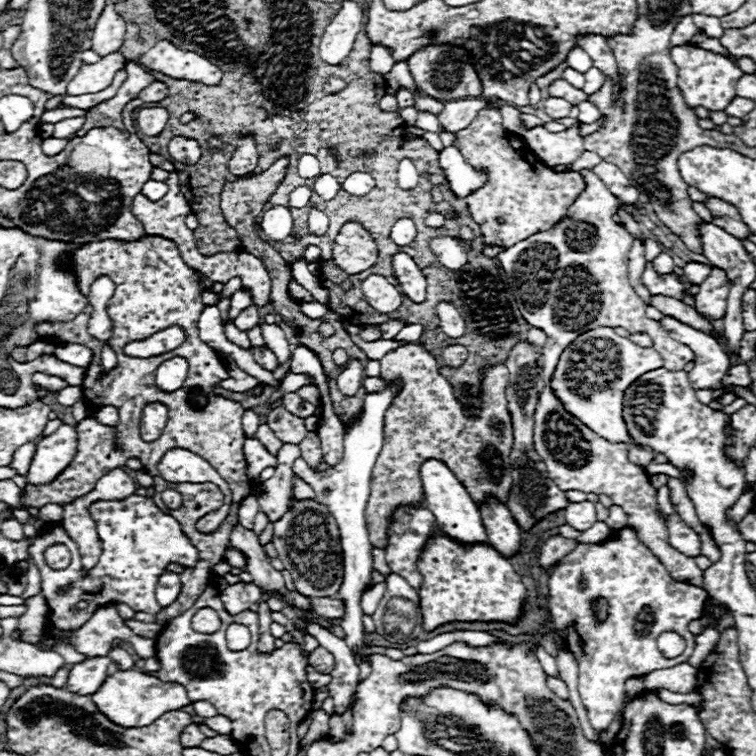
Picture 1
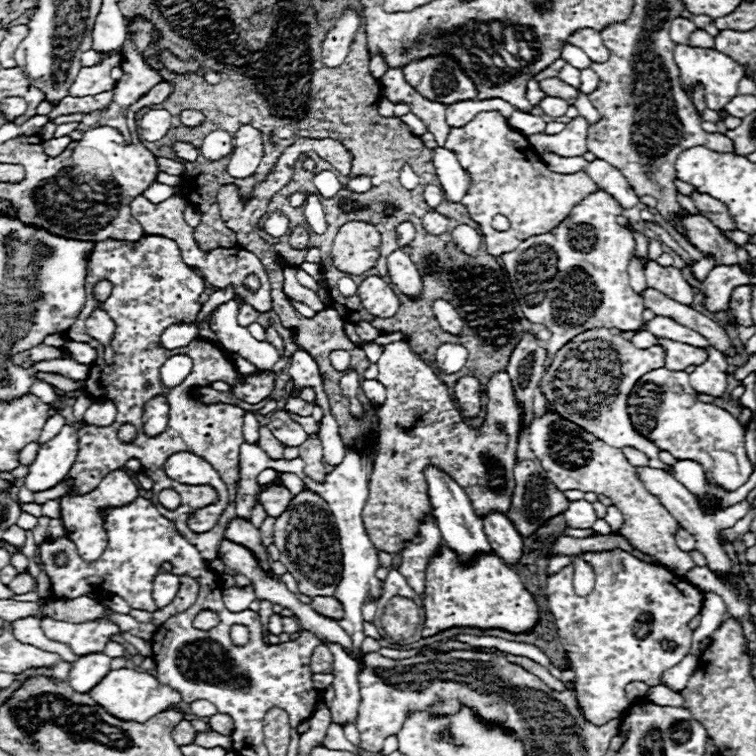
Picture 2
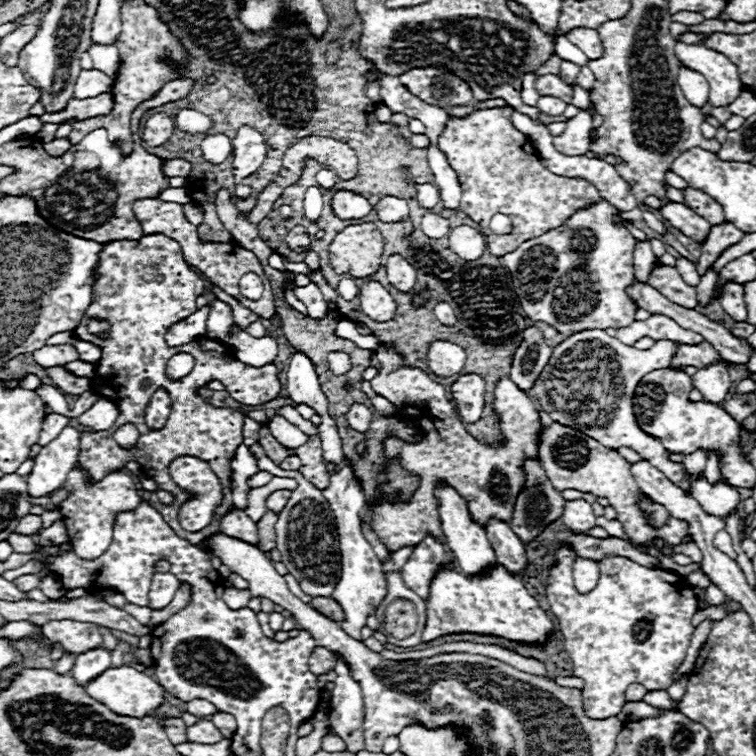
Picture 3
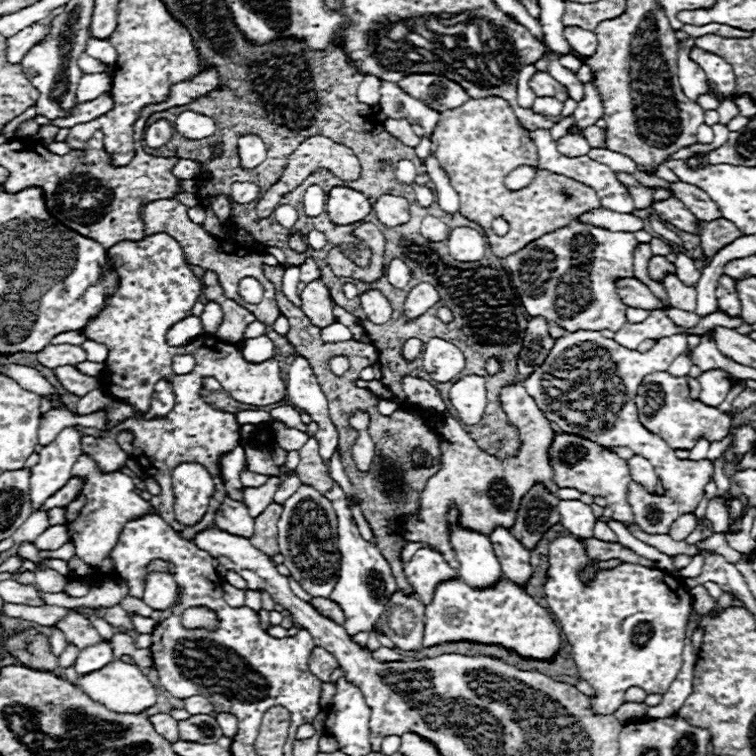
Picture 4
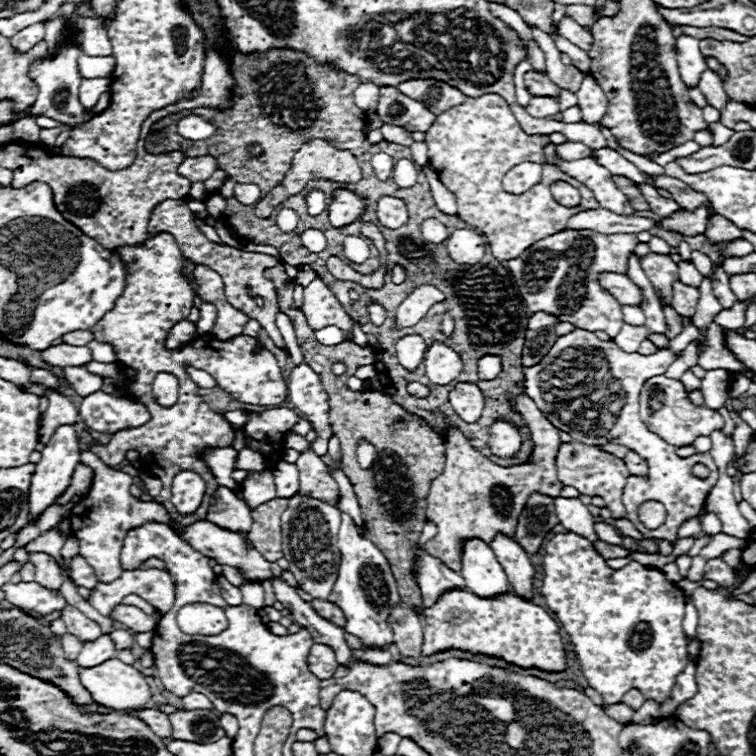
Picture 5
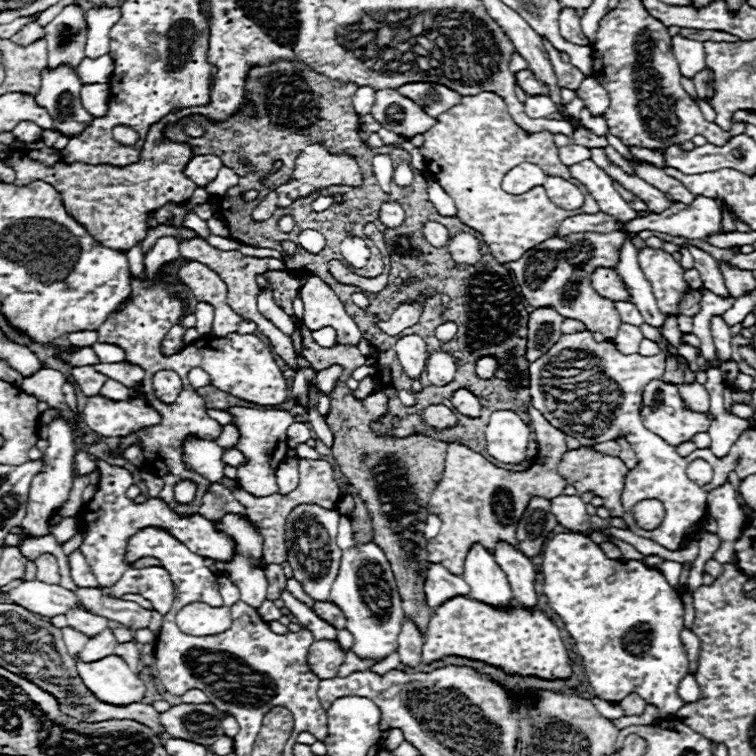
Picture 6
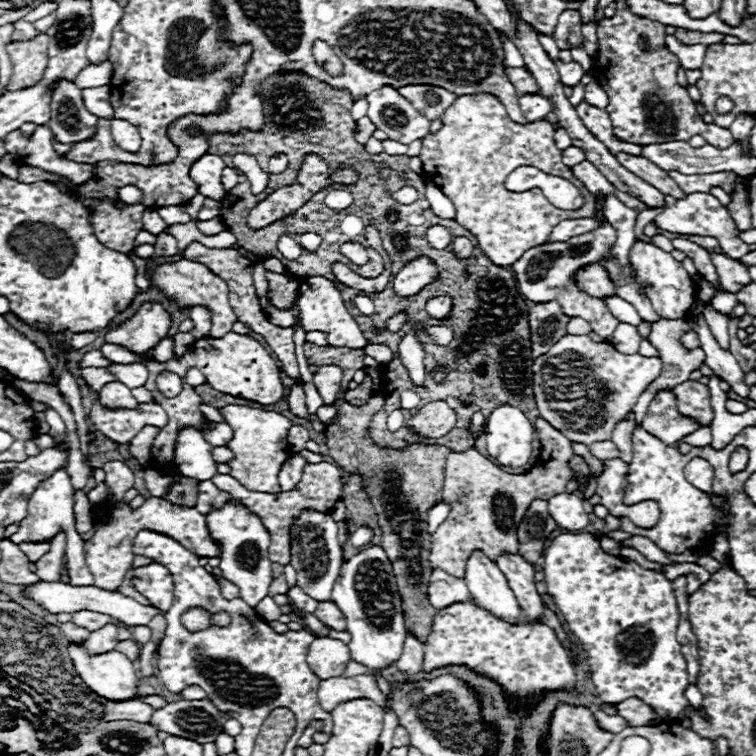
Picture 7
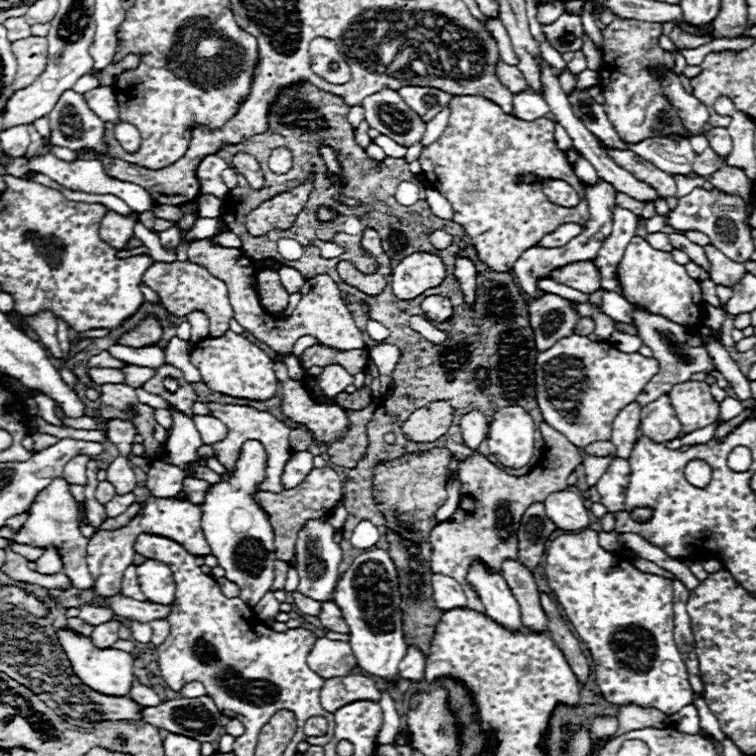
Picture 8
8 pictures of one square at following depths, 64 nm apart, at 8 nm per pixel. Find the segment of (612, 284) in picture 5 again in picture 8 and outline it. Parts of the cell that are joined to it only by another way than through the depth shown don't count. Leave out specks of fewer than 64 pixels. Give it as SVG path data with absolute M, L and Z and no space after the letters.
M580 262L580 264L570 264L568 268L556 270L552 278L560 284L566 284L570 288L576 288L584 294L592 294L600 290L600 272L592 262Z

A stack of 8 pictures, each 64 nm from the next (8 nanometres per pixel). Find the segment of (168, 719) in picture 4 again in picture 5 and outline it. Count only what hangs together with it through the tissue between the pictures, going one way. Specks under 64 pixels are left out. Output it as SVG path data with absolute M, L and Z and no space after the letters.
M142 708L142 710L132 710L128 712L132 716L140 716L150 728L152 732L156 732L162 738L170 738L172 736L172 724L168 720L168 714L160 712L160 710L152 710L152 708Z

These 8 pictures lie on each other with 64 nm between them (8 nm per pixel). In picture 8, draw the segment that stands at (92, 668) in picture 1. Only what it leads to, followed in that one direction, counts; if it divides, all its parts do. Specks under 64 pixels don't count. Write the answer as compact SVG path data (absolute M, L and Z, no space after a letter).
M110 620L110 622L96 626L94 632L90 634L92 644L96 648L112 648L114 642L118 640L118 628L120 628L120 622L116 622L116 620Z

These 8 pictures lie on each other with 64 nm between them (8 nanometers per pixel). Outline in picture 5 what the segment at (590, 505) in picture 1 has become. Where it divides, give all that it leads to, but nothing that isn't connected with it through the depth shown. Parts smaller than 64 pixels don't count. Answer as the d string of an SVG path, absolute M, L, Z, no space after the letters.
M556 498L556 516L568 532L580 534L592 542L598 540L594 532L594 516L578 498Z

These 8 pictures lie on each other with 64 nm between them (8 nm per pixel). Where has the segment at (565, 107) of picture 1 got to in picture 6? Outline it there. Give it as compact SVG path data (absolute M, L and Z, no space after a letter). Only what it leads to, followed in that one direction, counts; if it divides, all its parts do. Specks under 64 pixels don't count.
M528 96L524 104L524 112L532 118L546 118L554 112L558 112L558 106L548 96Z

